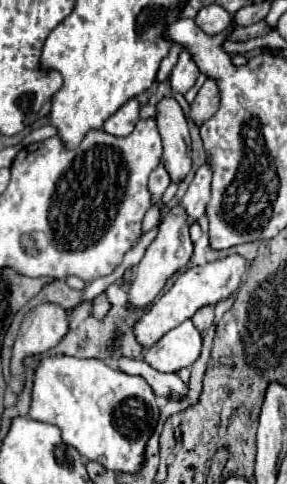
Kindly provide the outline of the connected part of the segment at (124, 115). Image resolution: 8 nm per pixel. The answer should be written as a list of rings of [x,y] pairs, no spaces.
[[[130,99],[124,107],[120,107],[114,115],[110,115],[106,121],[104,121],[104,131],[110,133],[110,135],[116,135],[116,137],[126,137],[134,131],[136,123],[138,123],[138,111],[140,111],[140,105],[136,99]]]

